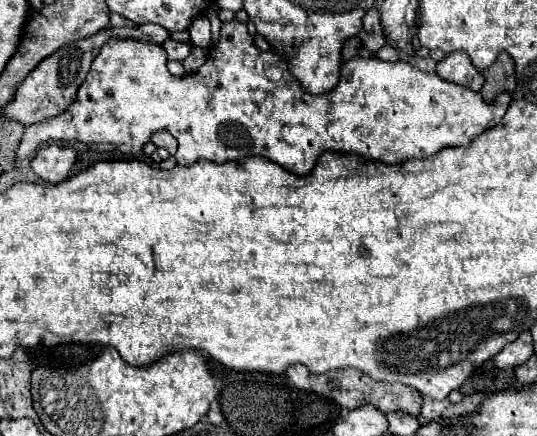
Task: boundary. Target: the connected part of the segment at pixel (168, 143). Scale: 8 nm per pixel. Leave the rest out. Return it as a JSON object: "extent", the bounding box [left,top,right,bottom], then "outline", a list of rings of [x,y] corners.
{"extent":[152,131,176,155],"outline":[[[158,131],[156,135],[152,135],[152,143],[154,143],[156,147],[164,147],[164,149],[168,149],[170,155],[176,153],[176,139],[174,139],[168,131]]]}

